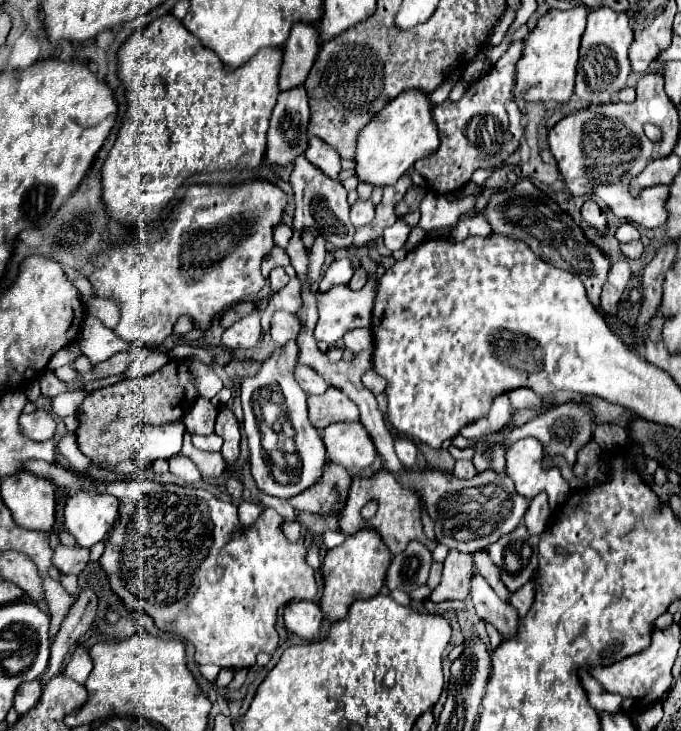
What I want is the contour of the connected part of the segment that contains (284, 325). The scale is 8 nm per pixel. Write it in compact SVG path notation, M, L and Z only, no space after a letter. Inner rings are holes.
M277 311L271 319L271 337L275 341L277 347L281 347L283 343L297 339L299 333L299 319L293 313L287 311Z

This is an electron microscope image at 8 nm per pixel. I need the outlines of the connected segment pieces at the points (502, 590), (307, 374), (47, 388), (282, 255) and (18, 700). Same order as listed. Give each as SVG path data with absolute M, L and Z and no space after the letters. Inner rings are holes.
M481 549L481 551L477 551L477 553L473 553L473 557L475 557L475 567L477 567L477 573L481 573L481 577L493 587L493 591L497 591L497 595L501 597L501 599L509 599L509 591L507 591L507 587L501 583L501 577L499 577L499 571L497 571L497 567L495 567L495 563L489 559L489 553L485 551L485 549Z
M297 365L295 369L295 377L299 381L299 385L305 389L307 395L321 395L329 389L329 383L325 379L321 379L321 375L317 375L311 367L307 365Z
M45 369L45 371L41 373L39 383L41 383L41 393L43 393L43 395L49 395L51 399L53 399L55 395L63 393L63 391L71 391L63 381L59 381L59 379L55 377L55 373L53 373L51 369Z
M273 247L273 251L269 251L269 255L265 255L265 259L261 261L261 275L267 279L269 277L269 271L273 269L273 267L285 267L285 265L289 265L289 255L285 253L285 249L283 247Z
M33 679L33 683L21 683L21 687L17 689L17 695L15 695L15 709L19 715L27 713L41 697L41 679Z

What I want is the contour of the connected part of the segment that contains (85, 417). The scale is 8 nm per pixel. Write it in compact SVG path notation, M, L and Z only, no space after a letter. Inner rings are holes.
M187 359L169 361L153 375L141 379L123 379L115 385L95 389L83 399L77 411L79 427L75 435L79 449L91 461L107 461L113 465L121 461L131 461L133 453L127 445L127 435L133 431L133 427L141 423L181 421L183 415L193 407L195 399L197 399L195 379L189 371Z

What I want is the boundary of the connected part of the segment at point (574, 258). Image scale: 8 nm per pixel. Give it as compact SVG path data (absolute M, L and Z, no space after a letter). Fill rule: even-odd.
M527 179L519 181L513 187L507 187L499 193L491 195L489 203L483 209L483 215L485 215L485 219L489 219L493 233L499 233L499 235L505 235L511 239L521 239L543 261L581 277L581 281L587 289L589 301L593 305L599 305L601 287L603 287L609 267L611 267L609 259L597 247L593 247L585 239L583 231L575 225L575 221L565 211L561 211L559 205L551 197L547 197L543 191L539 191L531 181L527 181Z

